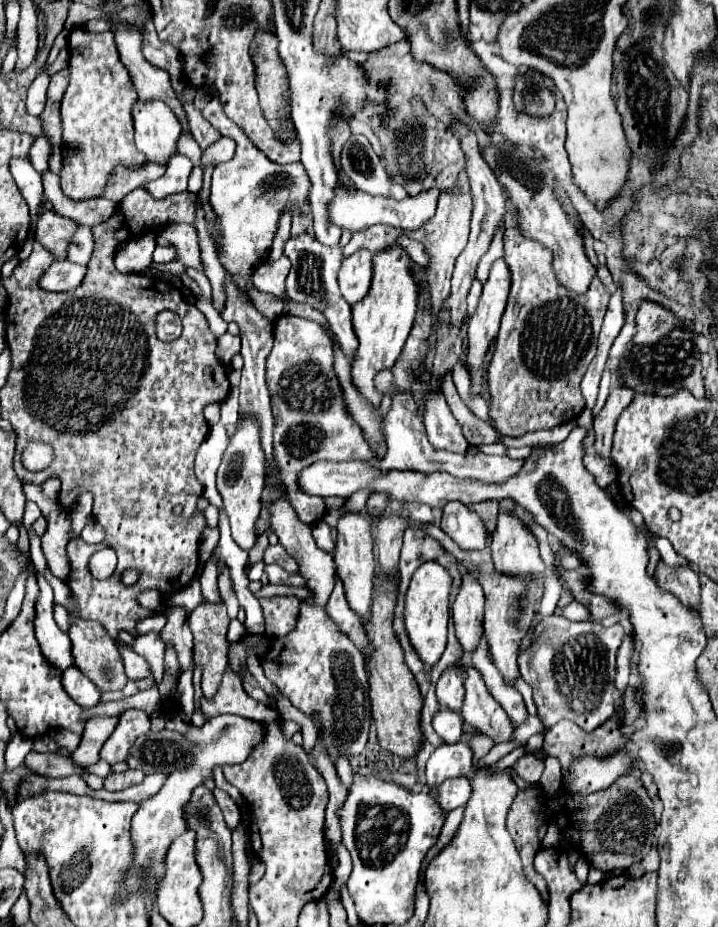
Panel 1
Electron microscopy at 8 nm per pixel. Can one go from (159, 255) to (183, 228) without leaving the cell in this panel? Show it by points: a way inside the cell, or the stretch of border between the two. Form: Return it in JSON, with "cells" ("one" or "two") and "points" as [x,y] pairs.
{"cells":"two","points":[[153,263],[166,264],[178,258],[178,254],[174,246],[174,243],[170,243]]}

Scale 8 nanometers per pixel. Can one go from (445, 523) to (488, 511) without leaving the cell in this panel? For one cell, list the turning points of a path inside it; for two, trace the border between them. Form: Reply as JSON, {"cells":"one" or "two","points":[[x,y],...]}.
{"cells":"two","points":[[469,506],[474,512],[476,512],[476,514],[479,516],[479,519],[483,520],[486,530],[491,535]]}

